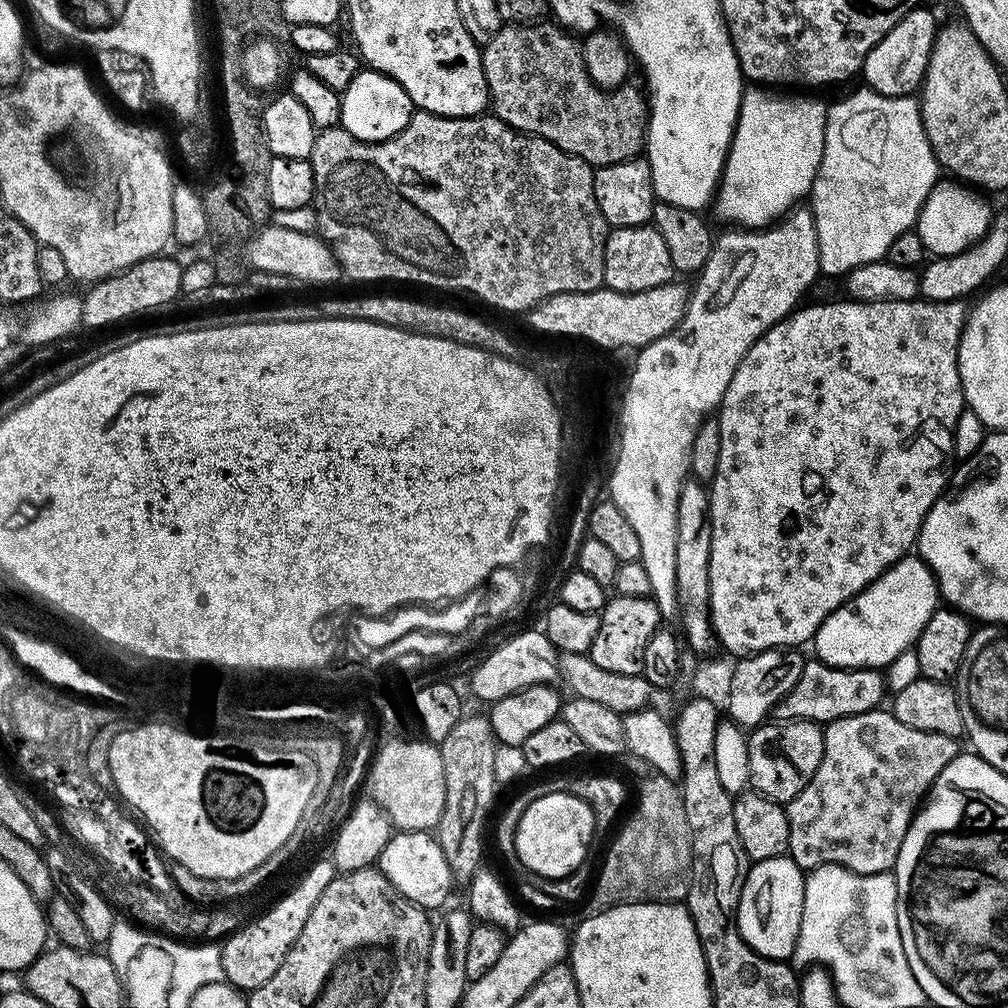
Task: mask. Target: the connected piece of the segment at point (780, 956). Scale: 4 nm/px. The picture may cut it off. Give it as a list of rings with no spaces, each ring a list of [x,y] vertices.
[[[788,854],[755,861],[749,867],[748,877],[744,880],[738,892],[738,899],[734,904],[734,919],[736,929],[759,956],[767,960],[787,961],[795,953],[796,939],[802,926],[802,906],[804,905],[804,877],[805,869],[800,868]]]

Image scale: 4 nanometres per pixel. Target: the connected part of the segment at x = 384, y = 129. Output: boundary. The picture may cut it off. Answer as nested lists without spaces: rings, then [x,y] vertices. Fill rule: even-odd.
[[[361,70],[354,78],[354,82],[350,82],[350,86],[346,86],[346,90],[340,97],[340,105],[342,114],[339,127],[354,134],[354,138],[371,144],[397,136],[410,122],[414,111],[410,94],[406,94],[406,90],[402,90],[402,86],[398,86],[398,82],[394,82],[394,78],[371,70]]]

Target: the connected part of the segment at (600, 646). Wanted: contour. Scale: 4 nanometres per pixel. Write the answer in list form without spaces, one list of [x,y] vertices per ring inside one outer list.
[[[613,595],[599,613],[598,634],[594,637],[594,646],[590,653],[594,663],[602,666],[602,670],[614,670],[614,674],[643,673],[646,646],[662,624],[655,600],[651,596],[626,598]]]

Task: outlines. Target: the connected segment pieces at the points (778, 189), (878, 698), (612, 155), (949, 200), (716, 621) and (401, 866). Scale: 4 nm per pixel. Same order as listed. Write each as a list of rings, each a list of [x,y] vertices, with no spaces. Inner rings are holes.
[[[764,86],[745,87],[732,145],[728,147],[727,162],[714,198],[714,209],[719,216],[746,230],[769,227],[795,207],[801,201],[799,199],[811,191],[824,153],[829,105],[812,96],[779,96],[776,92],[779,91]]]
[[[815,658],[809,659],[788,697],[773,708],[773,717],[780,722],[811,720],[825,725],[838,718],[877,711],[884,700],[884,675],[878,668],[831,668]]]
[[[509,23],[483,45],[480,57],[482,70],[486,74],[491,115],[520,132],[546,138],[562,151],[574,154],[593,166],[617,164],[639,157],[648,134],[648,101],[645,93],[629,86],[611,90],[597,86],[584,65],[581,41],[559,23],[544,23]]]
[[[952,178],[941,179],[930,190],[916,219],[914,231],[918,238],[922,238],[925,249],[933,257],[958,254],[976,244],[988,233],[994,211],[992,212],[991,206],[979,195],[984,197],[975,187]]]
[[[923,298],[843,299],[833,304],[805,303],[766,330],[740,359],[718,409],[722,450],[718,454],[716,477],[710,482],[712,549],[708,559],[706,603],[716,632],[716,643],[732,658],[751,656],[753,652],[771,648],[795,649],[800,646],[796,644],[804,644],[807,640],[809,643],[818,626],[822,626],[824,619],[838,610],[838,606],[857,596],[867,584],[916,548],[926,514],[949,487],[944,480],[944,472],[952,472],[948,469],[948,452],[952,452],[948,428],[952,428],[952,423],[957,423],[966,410],[962,381],[959,380],[958,346],[964,321],[968,319],[969,305],[964,300],[936,304]]]
[[[397,831],[386,842],[378,861],[378,867],[380,873],[404,897],[425,910],[442,907],[447,902],[452,888],[454,889],[450,862],[446,862],[446,854],[442,854],[442,846],[436,841],[435,835],[428,832]]]

